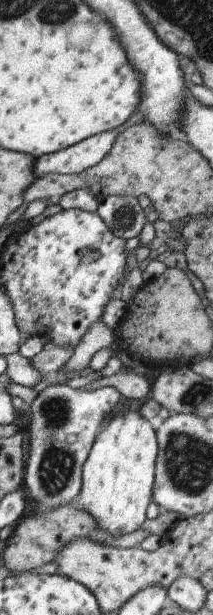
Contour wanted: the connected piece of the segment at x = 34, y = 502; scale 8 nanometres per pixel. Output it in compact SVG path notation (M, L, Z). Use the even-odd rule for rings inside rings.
M55 384L30 395L26 407L29 451L22 487L26 496L26 511L40 514L48 508L76 499L82 485L82 466L93 441L102 422L115 413L121 404L122 397L113 387L84 391L71 385Z

